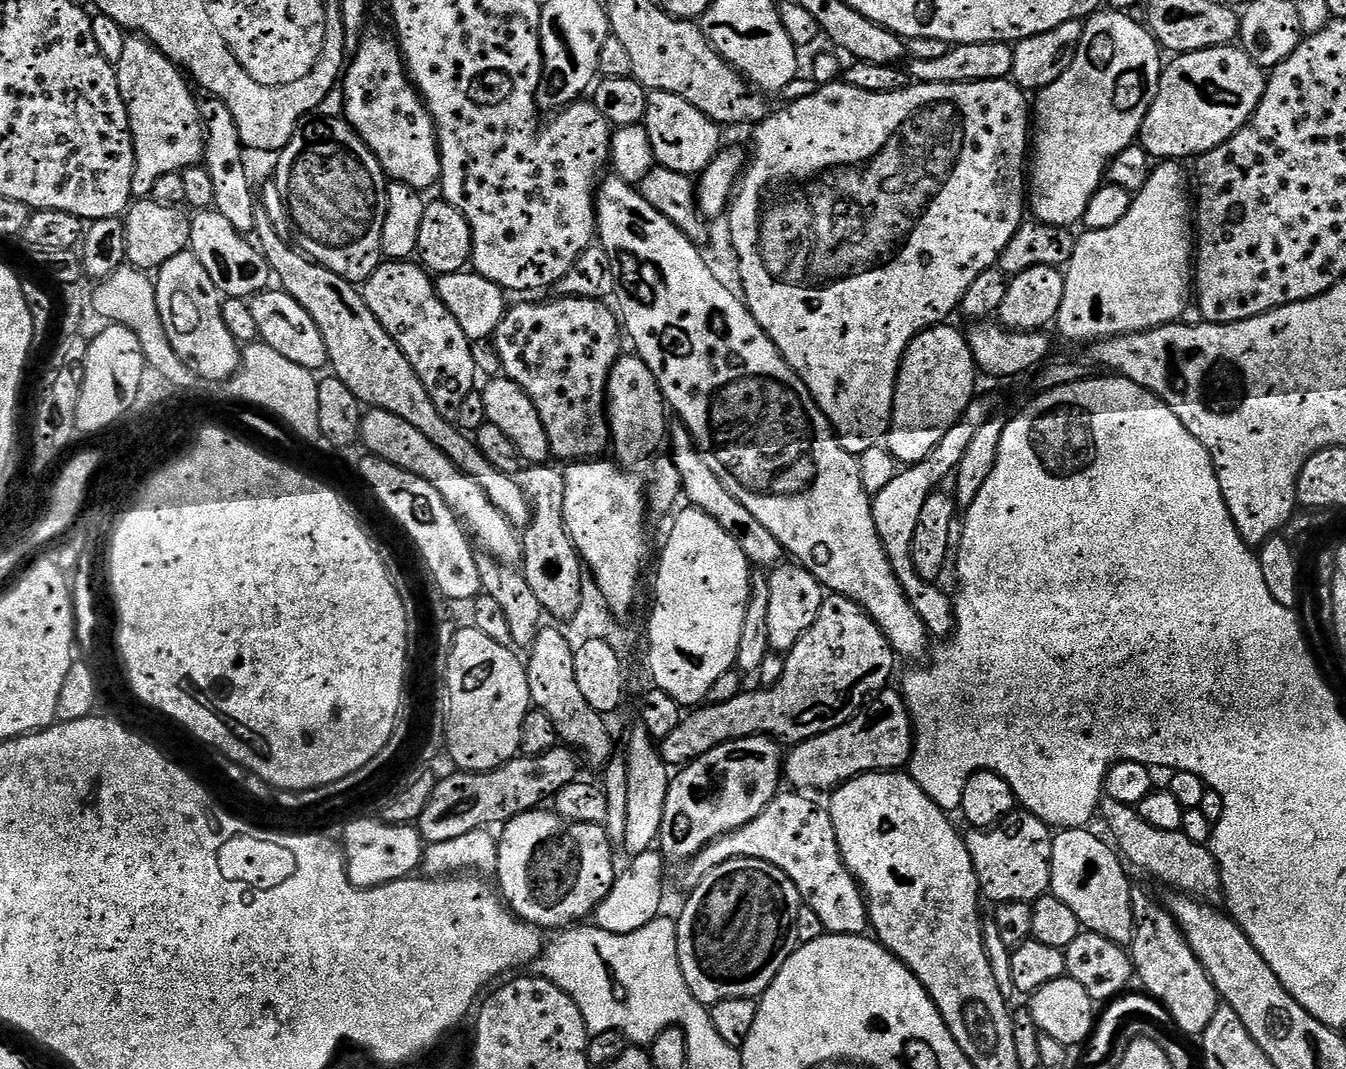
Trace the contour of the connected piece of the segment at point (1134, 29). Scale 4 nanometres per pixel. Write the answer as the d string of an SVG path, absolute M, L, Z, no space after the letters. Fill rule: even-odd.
M1097 10L1087 17L1082 42L1074 62L1050 86L1034 96L1034 160L1036 176L1026 180L1026 200L1041 224L1072 228L1084 219L1090 200L1106 180L1109 164L1122 150L1133 147L1140 127L1158 94L1162 71L1162 49L1143 23L1124 10Z

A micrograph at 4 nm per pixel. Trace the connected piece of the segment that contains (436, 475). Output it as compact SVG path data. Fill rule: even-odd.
M368 408L360 427L359 443L365 444L368 447L367 451L380 460L390 462L430 482L430 486L434 486L434 490L442 494L446 506L450 506L450 510L465 529L488 547L485 548L487 555L499 560L501 564L516 566L521 563L524 555L521 533L505 518L502 510L494 506L494 502L490 502L486 490L482 490L482 486L478 486L474 478L470 478L465 472L460 472L458 466L454 466L454 462L450 462L450 458L446 458L446 454L442 454L442 450L438 450L438 446L434 446L434 442L430 442L426 434L422 434L422 430L414 430L410 422L386 410Z

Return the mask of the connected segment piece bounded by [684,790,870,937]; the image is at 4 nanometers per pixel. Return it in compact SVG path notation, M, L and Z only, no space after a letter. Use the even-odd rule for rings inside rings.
M796 790L781 791L766 806L766 810L758 814L758 818L707 844L697 856L687 861L685 889L696 888L698 882L702 882L710 870L718 870L722 862L758 858L778 866L778 870L788 875L798 890L802 904L814 910L822 920L825 933L833 937L865 935L869 931L870 921L864 893L851 870L844 865L834 822L827 807L823 803L815 804L808 796L811 795Z

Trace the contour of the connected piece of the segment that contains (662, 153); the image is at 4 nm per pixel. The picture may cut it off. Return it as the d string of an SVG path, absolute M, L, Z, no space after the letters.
M649 91L643 125L646 134L650 134L650 146L654 146L657 165L678 174L699 177L722 150L721 126L676 94Z

